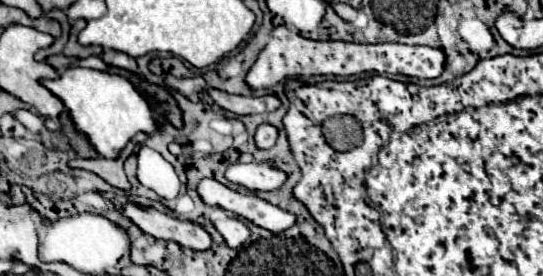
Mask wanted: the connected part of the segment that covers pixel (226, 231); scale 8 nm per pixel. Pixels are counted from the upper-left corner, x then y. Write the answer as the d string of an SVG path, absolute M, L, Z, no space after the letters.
M214 209L210 213L210 221L214 223L214 227L218 229L218 233L224 237L224 243L230 249L238 249L242 247L242 243L250 237L248 227L240 221L240 219L232 219L228 217L228 213L224 209Z

